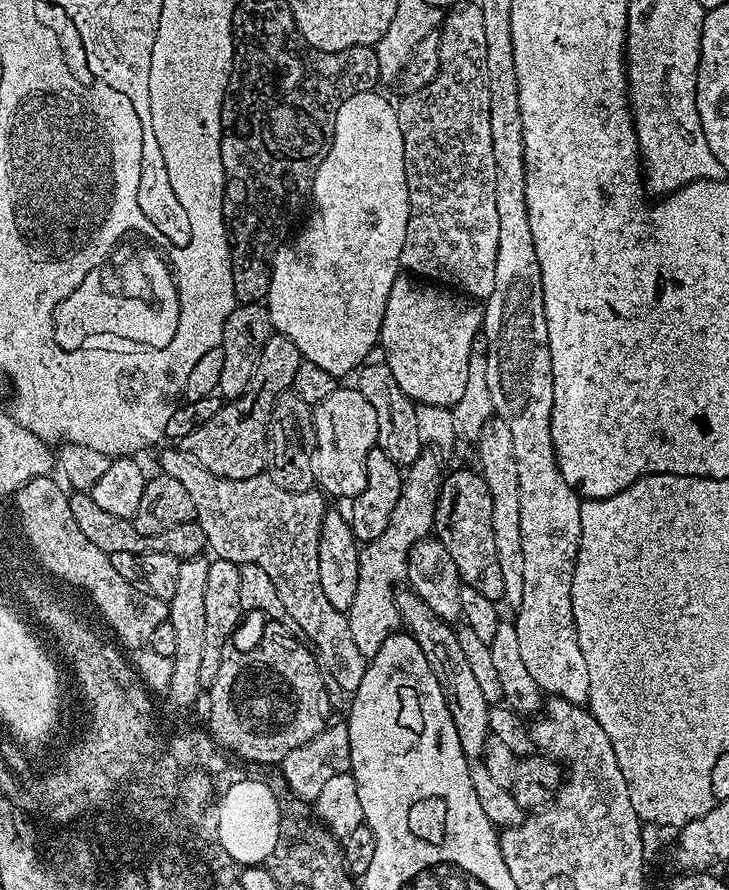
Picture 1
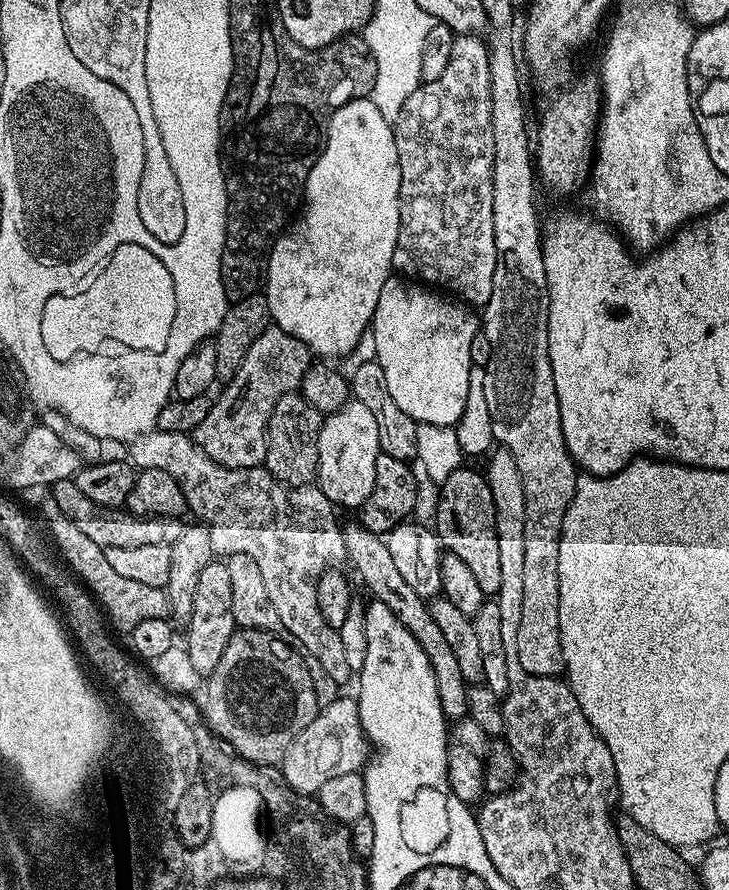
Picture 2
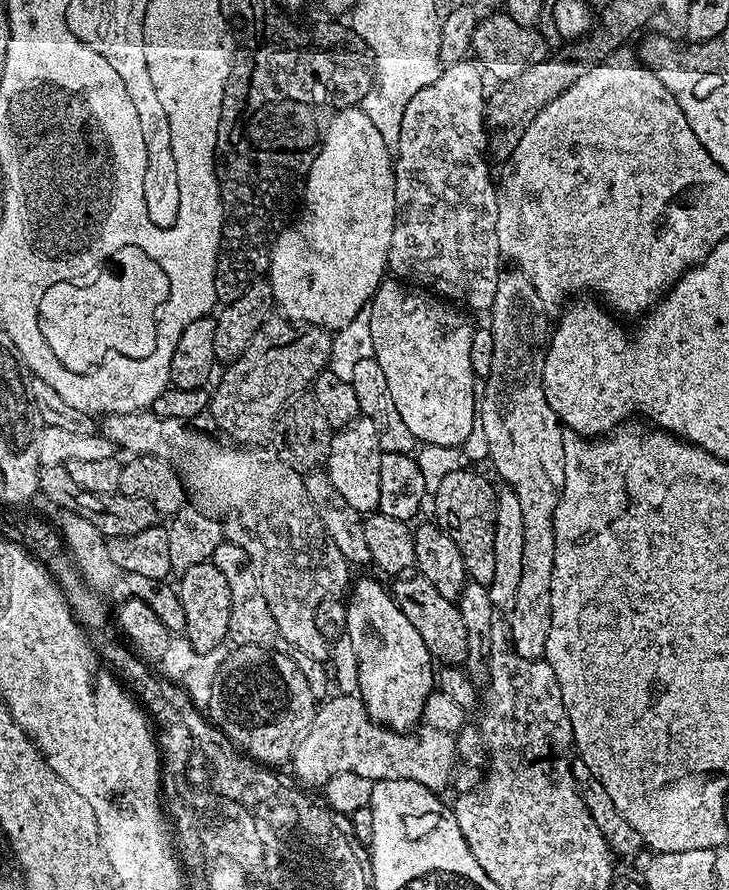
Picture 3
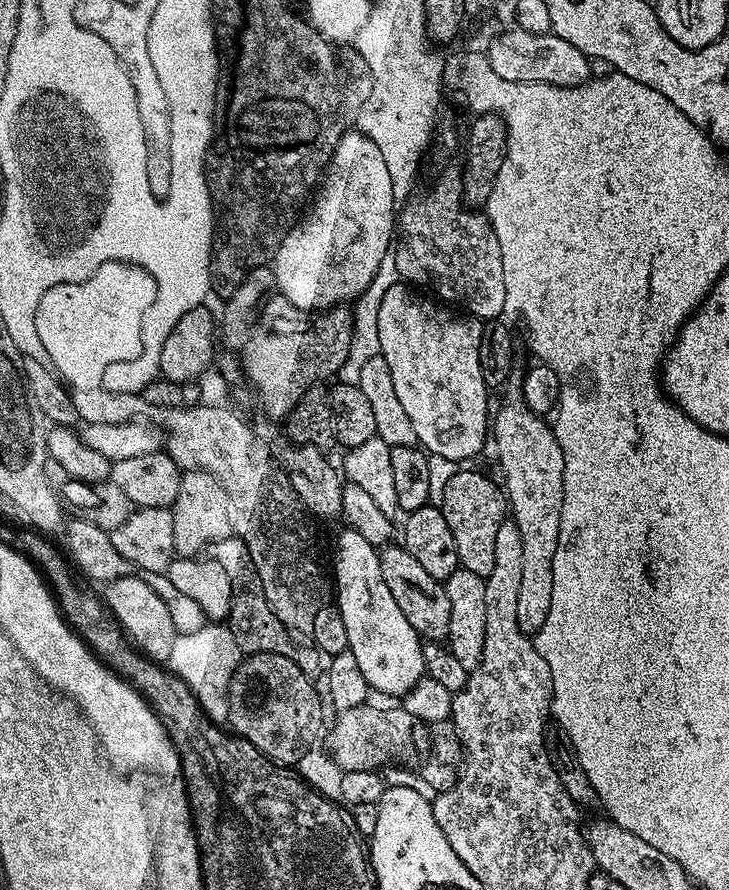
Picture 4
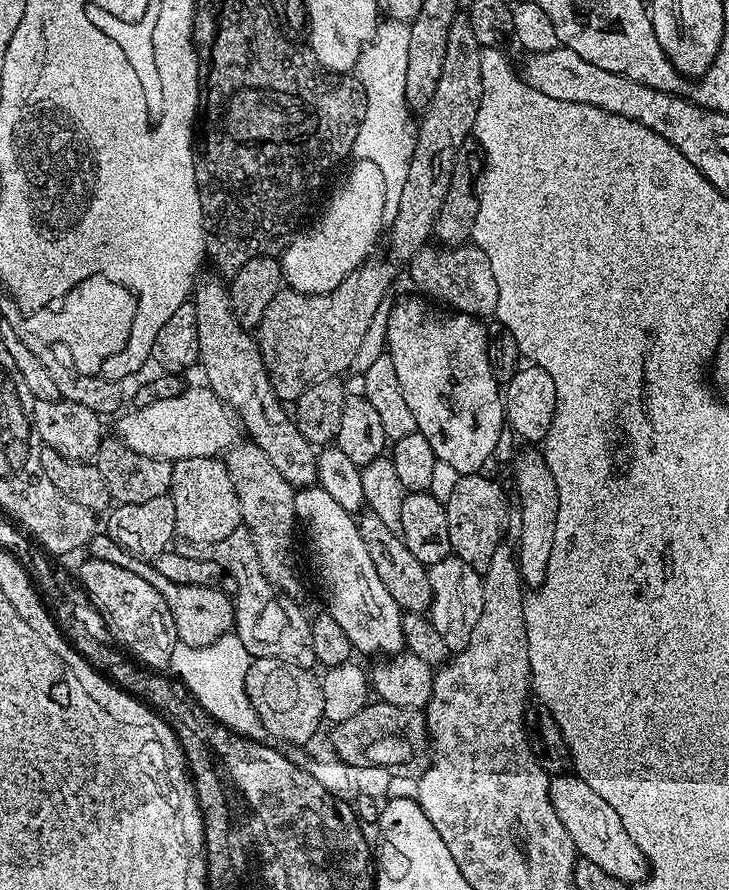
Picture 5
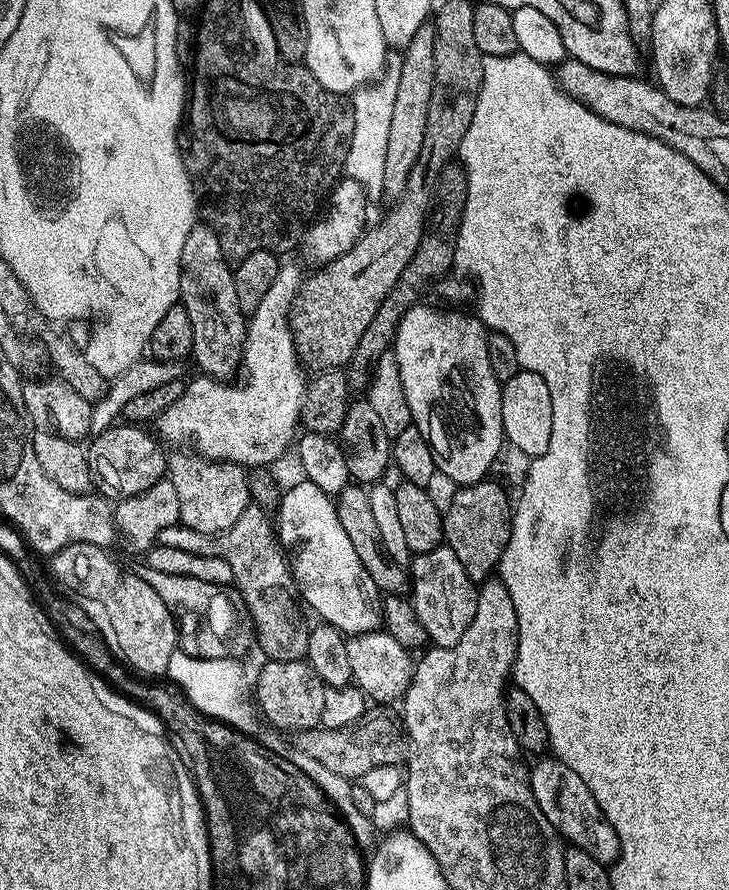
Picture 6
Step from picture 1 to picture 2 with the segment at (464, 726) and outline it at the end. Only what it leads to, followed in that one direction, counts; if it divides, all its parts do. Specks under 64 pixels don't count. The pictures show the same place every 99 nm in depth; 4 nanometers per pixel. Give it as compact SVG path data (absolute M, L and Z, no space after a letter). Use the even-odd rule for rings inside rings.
M359 522L345 523L342 531L345 557L349 561L352 559L361 582L373 592L371 595L375 600L382 602L382 606L387 606L400 619L402 626L406 626L406 630L410 630L410 634L414 634L415 641L422 646L423 653L426 654L427 661L434 670L439 701L445 717L452 722L467 717L468 683L462 678L462 670L459 669L458 658L455 657L454 650L447 645L438 622L434 622L429 601L418 595L402 579L402 573L397 569L394 558L390 555L388 541L381 533L366 530L366 526L362 526Z

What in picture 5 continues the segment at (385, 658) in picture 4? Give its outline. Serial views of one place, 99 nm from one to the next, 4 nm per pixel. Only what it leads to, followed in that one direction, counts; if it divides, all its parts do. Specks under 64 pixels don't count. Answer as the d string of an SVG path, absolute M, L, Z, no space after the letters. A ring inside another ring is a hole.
M318 486L302 488L296 492L294 510L301 521L308 523L308 540L312 543L312 556L316 559L316 572L328 591L326 610L336 619L338 626L346 630L346 638L350 638L353 649L357 653L365 652L374 658L391 658L405 651L402 632L402 613L398 602L390 598L390 590L382 586L382 578L378 578L378 570L374 570L374 562L366 550L366 542L362 542L360 525L357 517L351 512L342 510L326 490Z

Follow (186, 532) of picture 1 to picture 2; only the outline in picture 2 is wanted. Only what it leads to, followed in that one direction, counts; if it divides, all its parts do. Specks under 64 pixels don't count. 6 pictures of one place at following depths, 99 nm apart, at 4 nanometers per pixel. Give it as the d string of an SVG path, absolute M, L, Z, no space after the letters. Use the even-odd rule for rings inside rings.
M75 479L62 480L51 485L50 499L56 503L58 510L87 534L91 540L98 542L104 549L110 546L166 546L178 542L182 538L186 524L183 519L175 516L149 516L141 518L124 508L107 508L98 506L98 502L90 502L82 490L78 490Z

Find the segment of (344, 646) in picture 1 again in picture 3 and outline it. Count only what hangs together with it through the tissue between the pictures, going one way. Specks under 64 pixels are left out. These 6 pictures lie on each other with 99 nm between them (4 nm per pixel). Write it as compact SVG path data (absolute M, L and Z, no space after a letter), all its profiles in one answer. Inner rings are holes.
M145 410L131 412L125 416L103 417L102 435L117 449L125 448L132 456L162 458L162 462L166 462L178 474L189 493L205 492L216 499L227 543L242 546L242 550L250 554L256 573L260 575L266 606L270 606L270 614L274 614L274 622L278 622L282 638L289 642L293 651L299 655L326 662L330 656L330 641L319 632L318 625L314 623L314 614L321 600L335 597L339 588L349 587L350 565L342 550L334 546L327 530L322 526L318 510L314 508L310 494L306 494L304 476L286 466L286 462L282 462L275 451L267 447L233 446L231 443L221 442L215 435L207 436L202 429L195 428L196 426L186 420L160 420L151 410Z

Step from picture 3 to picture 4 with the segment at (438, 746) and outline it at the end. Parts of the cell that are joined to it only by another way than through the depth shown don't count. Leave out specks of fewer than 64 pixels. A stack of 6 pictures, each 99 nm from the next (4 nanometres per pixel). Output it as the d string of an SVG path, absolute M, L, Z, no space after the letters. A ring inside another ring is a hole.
M372 702L354 706L335 717L336 725L328 736L327 751L344 772L384 770L387 764L408 760L416 752L418 721L403 706L375 708Z

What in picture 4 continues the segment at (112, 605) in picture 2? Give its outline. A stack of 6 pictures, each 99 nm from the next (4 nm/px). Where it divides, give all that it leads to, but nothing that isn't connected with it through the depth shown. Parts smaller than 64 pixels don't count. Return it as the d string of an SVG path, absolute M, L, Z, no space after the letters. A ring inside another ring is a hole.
M76 519L67 521L62 537L64 536L63 543L66 545L67 555L81 577L89 576L90 579L97 580L100 586L104 586L109 580L135 575L142 582L146 582L146 586L150 586L150 590L154 590L154 594L158 594L158 598L162 598L162 602L166 602L166 610L170 610L170 618L174 618L177 633L194 634L204 628L206 621L202 614L202 606L198 606L198 602L194 602L187 594L182 594L177 590L167 574L154 570L136 569L134 562L126 562L126 558L122 558L122 554L118 554L118 550L114 550L114 542L110 542L108 533L104 529L94 526L94 522L89 520ZM66 543L68 543L68 548Z

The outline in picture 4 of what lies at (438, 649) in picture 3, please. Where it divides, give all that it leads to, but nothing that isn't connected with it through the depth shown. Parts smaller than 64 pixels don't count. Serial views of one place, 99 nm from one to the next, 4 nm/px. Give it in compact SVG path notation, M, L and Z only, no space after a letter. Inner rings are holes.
M389 543L381 547L379 553L382 579L390 589L394 602L398 602L398 607L402 609L406 622L414 626L421 641L447 641L450 630L450 598L446 598L443 583L430 578L430 574L426 574L426 569L419 564L418 558L414 558L414 554L410 554L399 543Z

